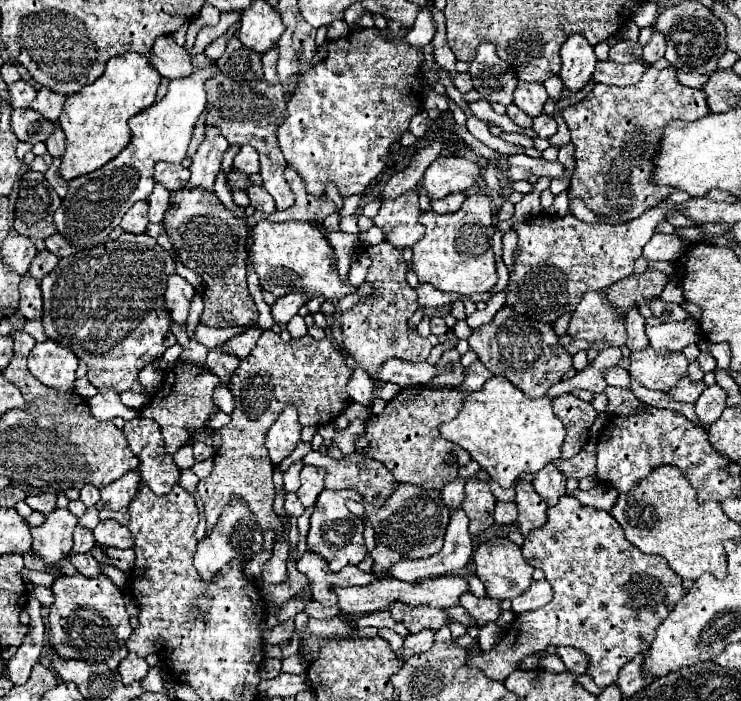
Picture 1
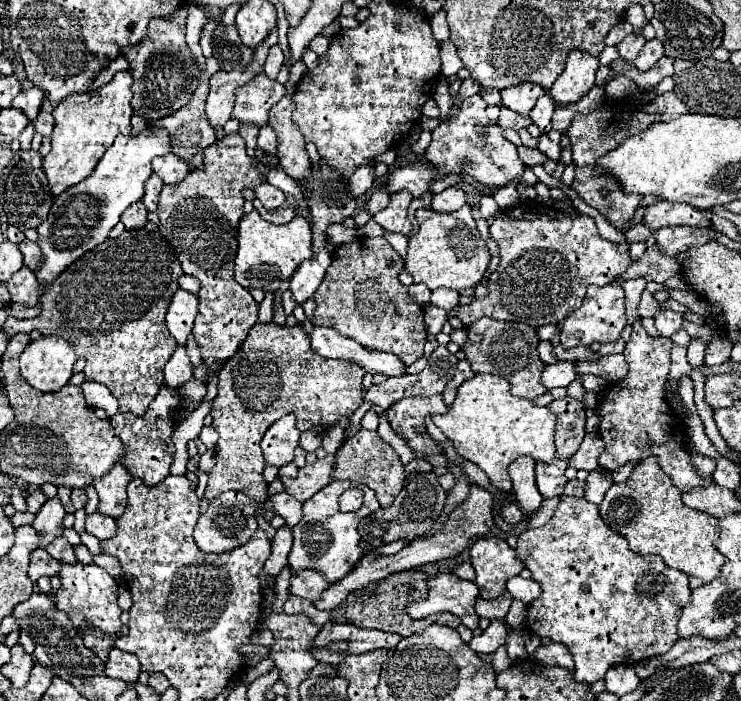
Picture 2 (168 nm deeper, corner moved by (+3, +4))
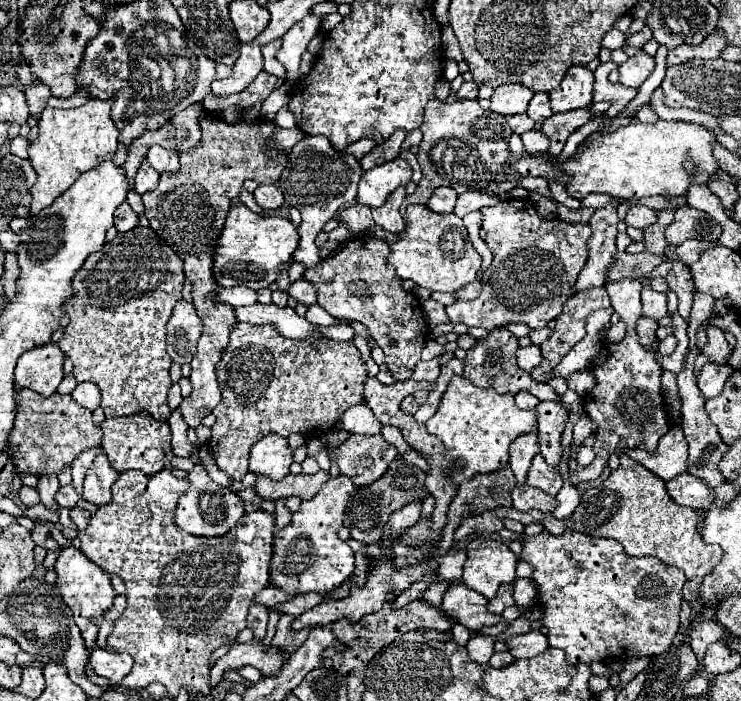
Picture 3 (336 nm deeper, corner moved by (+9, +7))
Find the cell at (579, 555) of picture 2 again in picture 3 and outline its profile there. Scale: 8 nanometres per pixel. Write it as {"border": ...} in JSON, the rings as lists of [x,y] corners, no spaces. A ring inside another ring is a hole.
{"border":[[[567,517],[565,525],[567,527],[565,527],[563,535],[553,535],[549,531],[543,531],[543,533],[531,535],[531,537],[523,535],[523,551],[519,555],[519,561],[525,561],[525,563],[529,563],[533,567],[531,579],[537,585],[537,599],[539,599],[539,607],[543,611],[541,625],[545,625],[547,631],[549,631],[549,645],[563,649],[565,655],[567,655],[567,663],[569,665],[579,665],[579,663],[591,665],[595,661],[629,661],[633,657],[655,657],[655,655],[665,653],[669,649],[673,637],[677,635],[677,629],[679,629],[679,611],[681,611],[681,601],[683,601],[681,587],[687,581],[683,571],[675,569],[675,567],[669,567],[669,565],[661,563],[655,557],[641,557],[641,559],[639,557],[631,557],[631,555],[627,555],[623,551],[623,547],[615,539],[599,539],[599,537],[591,537],[591,535],[579,533],[579,531],[575,531],[573,517]]]}

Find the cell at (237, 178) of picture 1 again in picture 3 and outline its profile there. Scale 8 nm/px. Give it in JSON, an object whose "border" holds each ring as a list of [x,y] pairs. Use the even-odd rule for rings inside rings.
{"border":[[[219,115],[203,117],[203,137],[193,151],[185,151],[179,155],[181,169],[177,173],[165,173],[159,179],[155,191],[143,195],[145,215],[151,221],[151,229],[167,241],[167,245],[177,251],[177,255],[185,263],[185,277],[193,285],[193,305],[203,321],[203,333],[197,341],[197,353],[191,361],[191,383],[193,391],[183,403],[179,405],[181,415],[189,427],[199,427],[201,419],[209,415],[217,403],[221,401],[221,389],[215,375],[215,363],[219,361],[223,349],[229,343],[231,329],[235,327],[235,307],[217,301],[217,281],[213,277],[215,265],[215,251],[217,241],[225,225],[225,217],[231,209],[231,201],[239,197],[243,181],[250,179],[259,184],[277,183],[285,165],[287,157],[277,155],[277,159],[269,159],[263,153],[263,143],[271,137],[275,123],[255,121],[247,125],[245,121],[237,125],[227,125],[221,121]]]}

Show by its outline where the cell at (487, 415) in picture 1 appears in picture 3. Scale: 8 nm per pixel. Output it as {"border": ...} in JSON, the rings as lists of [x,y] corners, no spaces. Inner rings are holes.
{"border":[[[453,377],[443,393],[437,413],[425,423],[425,427],[447,447],[443,471],[455,483],[461,483],[477,473],[493,473],[503,469],[509,461],[511,441],[537,429],[537,411],[519,409],[513,395],[499,395],[491,387],[481,389],[465,377]]]}

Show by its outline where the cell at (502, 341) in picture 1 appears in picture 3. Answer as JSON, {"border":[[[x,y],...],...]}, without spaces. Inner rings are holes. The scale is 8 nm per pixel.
{"border":[[[497,327],[493,331],[489,331],[489,335],[485,339],[479,339],[469,351],[467,351],[467,357],[465,357],[465,371],[463,371],[463,377],[469,379],[471,383],[479,385],[479,387],[493,387],[497,393],[519,393],[519,391],[529,391],[531,395],[535,395],[537,399],[541,401],[547,401],[547,399],[561,399],[551,387],[549,383],[541,383],[537,379],[531,377],[531,373],[523,371],[519,365],[517,365],[517,349],[519,349],[519,339],[505,327]]]}

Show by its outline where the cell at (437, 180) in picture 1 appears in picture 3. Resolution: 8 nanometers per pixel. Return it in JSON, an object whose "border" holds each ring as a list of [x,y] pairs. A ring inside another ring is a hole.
{"border":[[[403,159],[387,161],[379,167],[373,167],[367,175],[361,177],[361,187],[357,193],[357,203],[381,207],[385,199],[401,185],[411,181],[411,167]]]}

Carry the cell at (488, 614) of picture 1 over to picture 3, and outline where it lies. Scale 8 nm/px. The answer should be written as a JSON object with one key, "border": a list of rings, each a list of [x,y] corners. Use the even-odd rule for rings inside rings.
{"border":[[[501,585],[499,591],[497,591],[497,595],[489,601],[487,611],[489,611],[489,613],[495,613],[495,615],[501,615],[501,613],[503,613],[507,607],[511,607],[511,605],[515,605],[515,601],[513,601],[513,591],[509,593],[509,585]]]}

